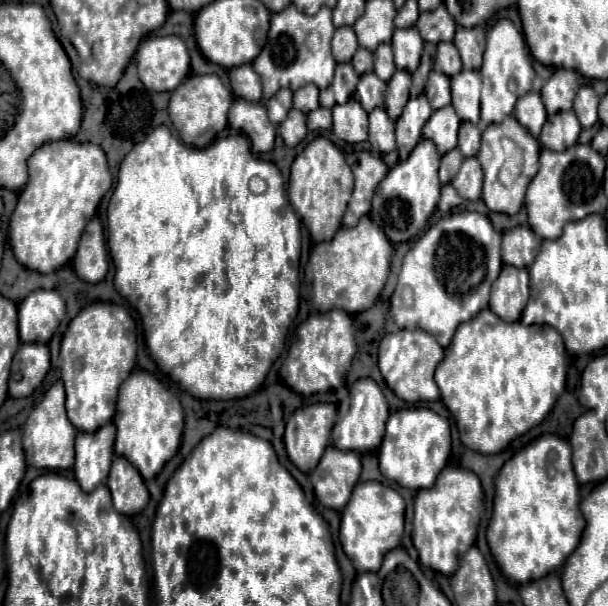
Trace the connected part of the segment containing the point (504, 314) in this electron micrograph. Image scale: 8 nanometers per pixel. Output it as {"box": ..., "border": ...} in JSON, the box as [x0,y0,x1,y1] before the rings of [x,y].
{"box":[491,265,529,321],"border":[[[503,265],[501,275],[491,287],[491,311],[503,321],[519,321],[529,298],[529,273],[526,268]]]}

